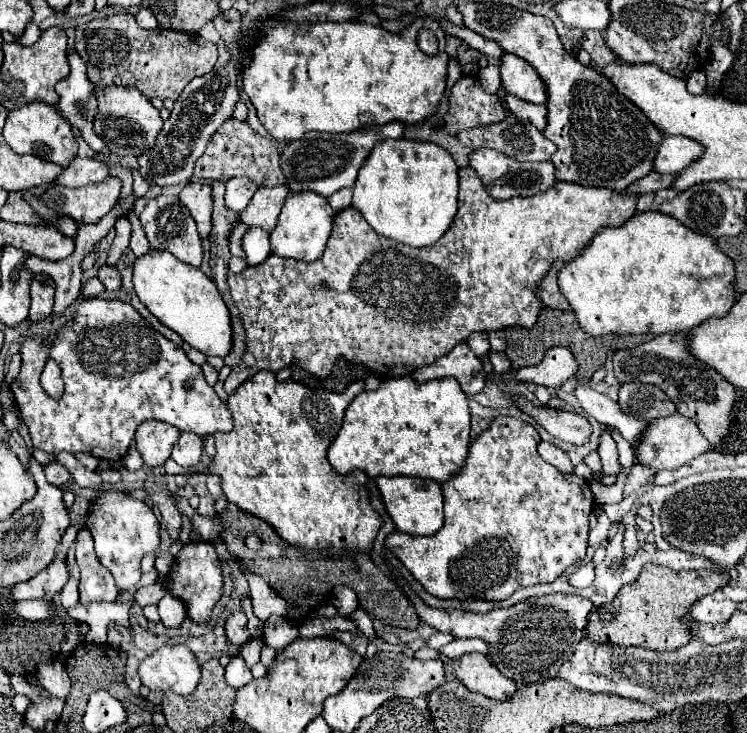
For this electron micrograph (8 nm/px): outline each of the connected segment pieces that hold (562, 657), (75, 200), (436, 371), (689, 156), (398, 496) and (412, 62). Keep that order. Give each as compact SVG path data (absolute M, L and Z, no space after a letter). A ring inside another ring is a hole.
M398 578L398 582L402 586L404 596L414 604L416 614L422 622L426 622L438 632L452 634L454 638L482 638L488 644L488 658L492 660L492 664L516 684L530 684L556 678L560 666L572 658L574 648L582 640L584 628L588 624L588 614L592 610L588 598L572 594L546 594L540 598L528 598L526 602L518 602L506 610L494 608L486 614L462 610L444 612L426 606L422 598L418 598L404 580Z
M108 176L108 180L86 184L82 188L66 188L56 184L44 194L42 202L58 216L66 214L74 218L80 226L86 226L98 222L114 208L120 198L120 190L122 182L116 176Z
M466 342L456 344L456 348L452 348L452 352L448 352L434 364L424 366L416 374L412 374L412 378L416 382L426 382L426 380L434 380L434 378L440 380L446 376L456 378L464 394L482 392L484 380L486 380L480 360L476 358L476 354L470 350L470 346Z
M664 136L654 160L654 172L676 174L684 170L692 160L702 154L702 146L696 140L684 136Z
M380 476L376 478L376 484L382 492L384 506L396 524L396 530L416 536L428 536L436 534L442 528L442 488L434 480L408 478L408 476L396 476L396 478Z
M430 16L418 18L412 26L400 34L392 34L382 26L366 22L324 22L324 24L284 24L268 28L268 36L252 48L252 62L242 72L244 92L258 112L258 120L268 130L274 140L298 140L304 132L354 132L372 124L388 122L406 122L420 124L424 118L432 116L438 110L438 104L446 90L446 68L448 54L444 52L446 34L438 22ZM420 28L428 28L438 38L438 54L428 56L416 44L416 34Z

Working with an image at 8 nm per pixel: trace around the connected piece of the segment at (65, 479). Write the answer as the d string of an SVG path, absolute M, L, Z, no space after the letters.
M52 462L52 464L44 466L44 474L46 474L46 478L48 478L50 484L60 486L60 488L64 488L64 490L68 488L68 484L74 482L72 474L70 474L70 472L60 464L60 462Z

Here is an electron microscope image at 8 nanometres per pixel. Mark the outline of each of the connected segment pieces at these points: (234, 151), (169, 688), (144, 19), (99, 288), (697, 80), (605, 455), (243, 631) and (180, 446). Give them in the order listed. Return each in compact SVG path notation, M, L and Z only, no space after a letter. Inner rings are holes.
M230 118L222 124L216 136L212 136L206 152L198 158L194 166L194 178L212 184L212 182L226 182L234 176L246 176L260 186L280 186L286 182L286 178L280 170L278 158L280 158L278 150L268 138L262 138L260 134L256 134L248 122Z
M162 646L138 666L140 682L152 692L192 694L200 680L196 656L184 646Z
M140 8L140 12L136 14L136 20L138 20L138 24L144 26L144 28L156 28L156 26L158 26L152 10L148 10L148 8Z
M90 278L90 280L86 282L82 294L84 294L84 296L100 296L104 290L106 290L106 288L104 288L104 284L102 284L98 278Z
M694 70L690 74L690 78L686 80L686 84L688 84L688 92L690 94L702 94L704 92L704 84L706 84L704 70Z
M604 428L604 432L600 434L600 444L598 444L598 454L602 460L602 474L616 474L620 470L618 464L618 450L616 450L616 442L612 438L612 430Z
M240 610L240 612L234 612L226 618L226 624L224 624L224 630L226 630L226 636L232 644L236 646L242 646L246 640L250 640L250 632L246 628L248 624L248 618L246 614Z
M192 432L180 434L180 440L172 448L172 460L184 468L192 468L200 464L200 456L202 456L202 438Z

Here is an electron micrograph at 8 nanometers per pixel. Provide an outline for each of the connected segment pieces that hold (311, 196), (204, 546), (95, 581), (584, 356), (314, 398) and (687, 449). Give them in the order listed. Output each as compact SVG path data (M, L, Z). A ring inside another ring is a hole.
M300 192L286 198L278 224L274 232L270 234L270 246L272 252L282 258L294 258L302 262L314 262L324 254L326 240L332 230L332 220L336 212L330 208L328 200L316 192Z
M210 542L184 544L184 548L180 550L178 558L172 564L172 572L168 574L168 580L164 586L172 592L172 596L178 596L186 604L188 616L194 622L208 622L210 612L222 594L222 572L220 572L220 564L218 564L214 546Z
M82 528L76 536L76 562L82 570L80 576L80 602L114 602L118 588L112 574L98 562L94 554L92 534L88 528Z
M544 308L542 314L538 316L538 322L534 324L534 328L506 328L506 356L508 360L512 362L512 370L518 372L520 368L526 368L526 366L534 366L534 364L540 364L540 360L544 358L546 350L552 348L552 346L566 346L574 358L578 360L580 364L580 370L578 370L578 382L588 382L592 378L592 374L604 366L604 360L608 356L610 350L618 350L618 348L624 348L624 344L632 340L632 336L588 336L574 312L560 312L560 310L552 310L552 308Z
M260 370L256 376L238 386L228 398L228 408L234 418L234 428L228 434L214 434L216 456L212 458L212 474L220 476L222 492L228 502L234 502L240 510L250 512L266 520L276 534L288 544L306 552L320 550L324 556L342 556L344 552L372 552L376 532L382 518L372 508L372 494L366 488L368 476L364 472L352 472L348 476L338 474L328 458L328 446L336 438L348 404L364 390L364 382L350 384L342 394L328 390L310 390L300 382L278 382L268 370Z
M672 414L672 416L666 416L666 418L656 418L648 424L648 428L642 432L638 444L634 446L634 460L644 466L644 468L650 468L654 472L658 470L676 470L684 464L688 464L692 458L704 454L706 450L710 448L708 440L700 434L698 426L684 418L682 414Z

